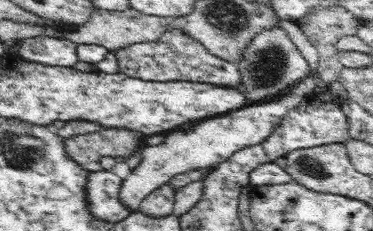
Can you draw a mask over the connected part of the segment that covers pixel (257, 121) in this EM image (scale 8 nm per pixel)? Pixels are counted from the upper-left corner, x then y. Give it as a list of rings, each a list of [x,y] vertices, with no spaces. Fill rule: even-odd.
[[[281,19],[282,28],[288,31],[294,44],[300,49],[304,60],[310,68],[309,74],[280,98],[248,104],[240,109],[218,115],[212,118],[202,119],[202,122],[188,131],[169,131],[166,133],[165,144],[149,145],[139,143],[140,165],[132,170],[131,175],[123,181],[119,199],[121,204],[131,213],[138,212],[140,205],[150,193],[168,184],[175,176],[186,172],[193,172],[194,169],[214,169],[220,163],[234,156],[234,153],[262,143],[276,129],[283,117],[291,110],[300,105],[309,96],[313,96],[313,89],[319,80],[317,67],[319,63],[319,52],[308,39],[305,31],[298,22],[288,19]]]

